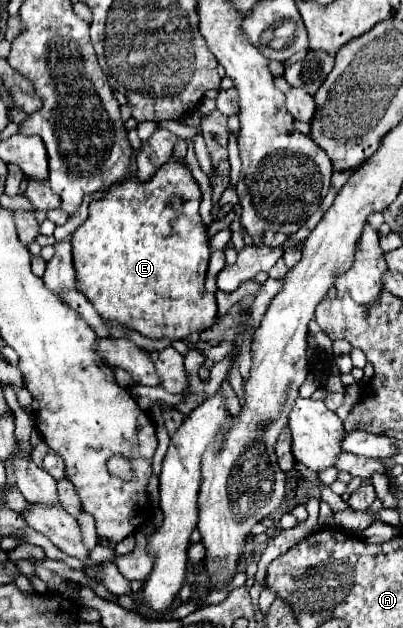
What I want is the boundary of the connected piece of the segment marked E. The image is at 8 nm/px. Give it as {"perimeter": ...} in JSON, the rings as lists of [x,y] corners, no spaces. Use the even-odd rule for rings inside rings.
{"perimeter":[[[179,158],[165,162],[147,182],[129,176],[115,188],[109,188],[101,200],[91,200],[89,216],[75,230],[71,244],[77,270],[77,290],[89,298],[103,320],[119,322],[153,340],[183,340],[215,322],[217,300],[213,292],[205,290],[211,248],[207,224],[199,216],[199,202],[199,184],[191,176],[189,166]]]}

